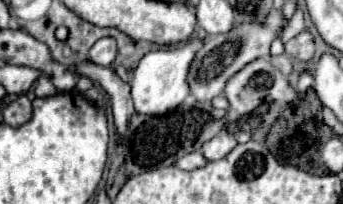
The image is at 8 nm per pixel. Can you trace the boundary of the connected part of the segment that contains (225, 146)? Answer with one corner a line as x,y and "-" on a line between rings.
221,132
221,134
215,136
213,140
205,142
203,148
201,148
201,152
203,152
203,156
205,156
207,160
221,160
221,158
227,156
235,146
237,146
235,136
229,134
229,132

